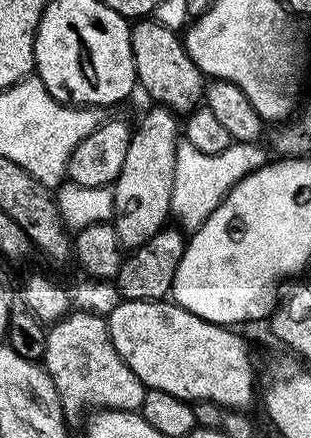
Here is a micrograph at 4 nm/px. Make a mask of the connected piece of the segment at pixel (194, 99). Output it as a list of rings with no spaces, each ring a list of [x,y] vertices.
[[[138,19],[130,26],[132,55],[138,85],[151,97],[155,106],[169,109],[175,115],[189,115],[203,104],[207,78],[188,55],[183,38],[153,19]]]

